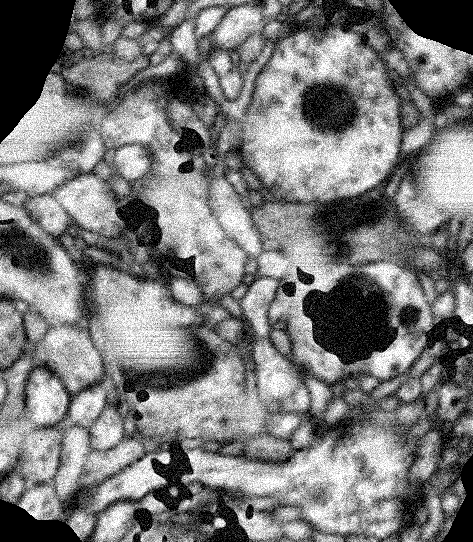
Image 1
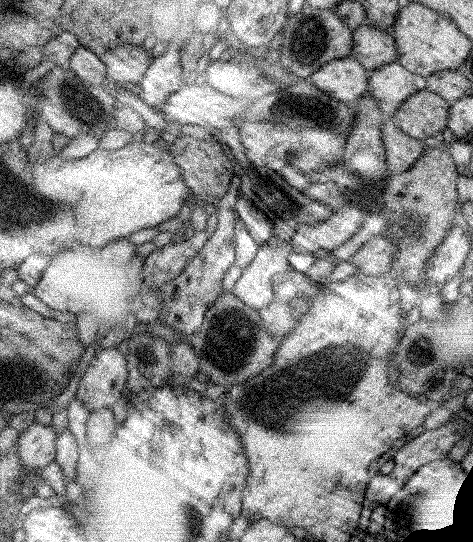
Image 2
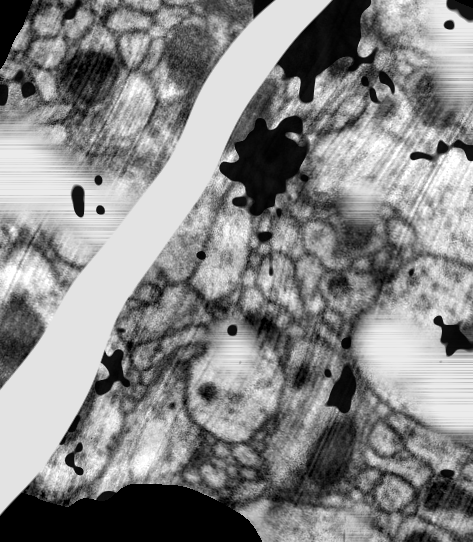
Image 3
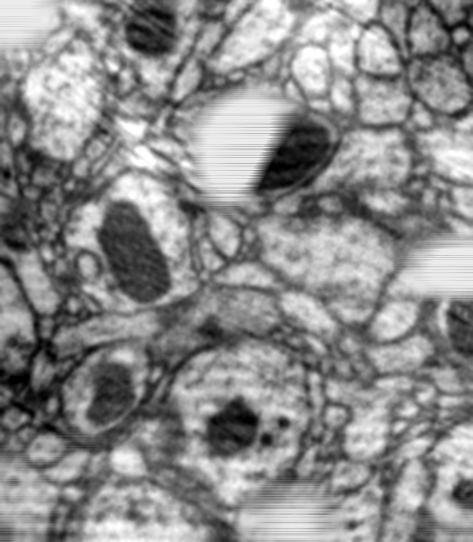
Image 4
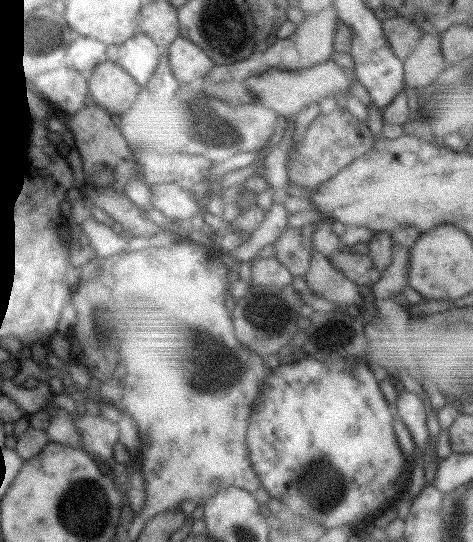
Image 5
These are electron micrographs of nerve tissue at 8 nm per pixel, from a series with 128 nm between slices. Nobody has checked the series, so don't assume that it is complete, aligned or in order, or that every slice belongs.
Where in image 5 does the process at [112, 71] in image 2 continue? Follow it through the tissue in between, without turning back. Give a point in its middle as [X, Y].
[401, 34]

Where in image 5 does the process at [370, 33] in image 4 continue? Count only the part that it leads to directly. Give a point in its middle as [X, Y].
[187, 63]

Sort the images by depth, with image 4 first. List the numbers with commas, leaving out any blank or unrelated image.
4, 1, 3, 5, 2

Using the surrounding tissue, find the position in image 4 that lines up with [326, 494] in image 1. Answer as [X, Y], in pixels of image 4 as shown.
[95, 83]

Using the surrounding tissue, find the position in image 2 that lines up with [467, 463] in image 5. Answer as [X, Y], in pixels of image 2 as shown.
[31, 475]

